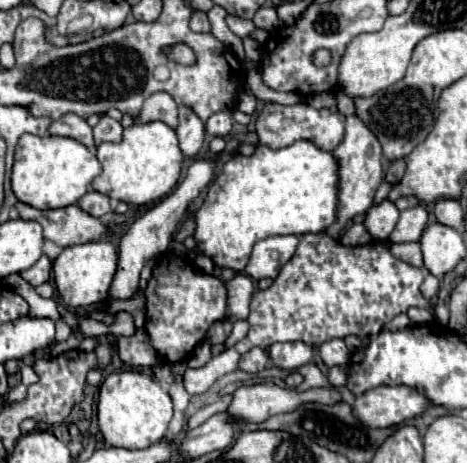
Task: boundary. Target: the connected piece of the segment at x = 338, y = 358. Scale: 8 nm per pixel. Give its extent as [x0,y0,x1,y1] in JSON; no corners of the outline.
[318,339,350,367]

